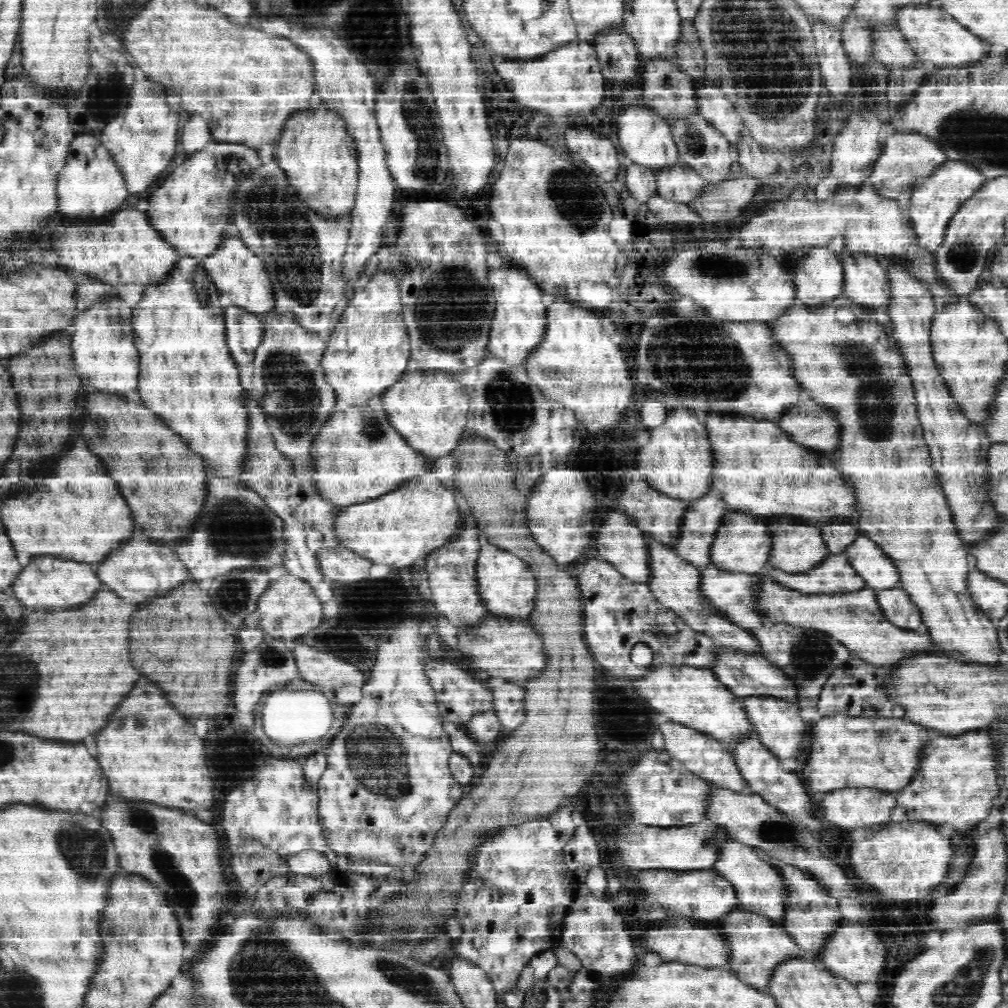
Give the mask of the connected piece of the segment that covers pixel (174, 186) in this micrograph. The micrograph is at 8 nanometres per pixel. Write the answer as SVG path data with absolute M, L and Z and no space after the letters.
M208 142L202 150L196 150L196 152L189 153L186 160L179 166L176 167L172 173L168 175L168 178L162 183L159 188L154 190L154 194L151 194L152 198L150 198L150 208L148 208L148 212L150 212L150 216L152 216L152 224L156 224L156 228L160 228L160 233L162 237L170 244L176 244L176 248L178 248L178 252L180 255L180 260L184 258L184 256L194 256L194 258L200 258L202 260L202 266L204 266L204 260L208 258L209 254L216 252L218 247L223 243L223 240L226 237L226 228L228 228L228 224L232 224L232 220L230 220L230 216L232 216L232 206L228 204L228 196L232 196L232 190L240 188L240 184L244 184L244 179L247 178L248 175L255 175L255 172L264 166L264 162L262 162L262 158L258 156L258 152L256 149L250 148L245 144L226 144L226 142Z

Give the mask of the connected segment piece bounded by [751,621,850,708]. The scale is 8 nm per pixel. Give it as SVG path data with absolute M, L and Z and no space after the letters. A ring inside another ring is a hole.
M787 621L766 622L758 628L751 629L764 644L764 650L760 652L768 660L778 660L776 662L784 672L792 675L799 684L804 684L803 699L796 702L800 708L815 707L823 683L834 676L834 670L848 660L850 650L838 640L834 640L828 632L808 628L807 625L790 624ZM778 652L778 654L776 654Z

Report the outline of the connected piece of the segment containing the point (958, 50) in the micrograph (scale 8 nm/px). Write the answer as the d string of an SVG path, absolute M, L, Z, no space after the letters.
M928 5L920 7L904 8L900 12L897 26L906 35L910 47L918 53L918 57L924 62L932 62L938 66L972 66L980 62L982 58L990 56L990 44L974 34L967 26L960 24L945 7Z

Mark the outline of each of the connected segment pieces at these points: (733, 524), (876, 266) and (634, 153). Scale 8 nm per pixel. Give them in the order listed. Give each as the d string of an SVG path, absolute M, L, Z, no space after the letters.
M728 512L712 550L712 557L715 558L714 566L722 569L743 569L744 572L763 571L770 558L772 546L776 544L774 526L768 524L768 517L751 512Z
M844 256L844 278L843 294L853 303L870 309L891 304L888 269L876 257Z
M636 106L628 108L620 116L618 126L620 126L620 132L618 132L620 144L632 162L651 168L656 173L685 164L680 158L672 128L664 118L654 114L652 110L636 108Z

